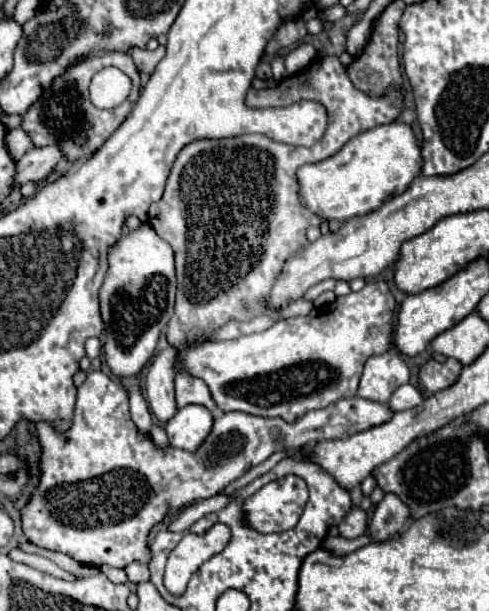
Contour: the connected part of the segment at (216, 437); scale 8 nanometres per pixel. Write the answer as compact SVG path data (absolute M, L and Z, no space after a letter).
M92 370L78 388L74 420L68 432L58 434L50 428L48 422L36 422L36 436L42 448L38 460L40 482L22 508L22 532L32 544L68 554L86 566L100 568L108 564L112 568L126 568L132 562L150 564L148 532L168 514L174 516L184 506L222 492L230 482L238 480L250 468L262 464L274 450L282 446L300 448L308 442L346 438L384 424L390 420L390 416L394 416L394 410L388 404L362 400L358 396L338 400L324 410L312 410L292 424L286 424L282 418L262 418L250 416L246 412L222 412L214 418L214 426L198 450L180 452L174 446L160 448L148 434L138 432L136 424L130 418L126 390L108 378L102 370Z

